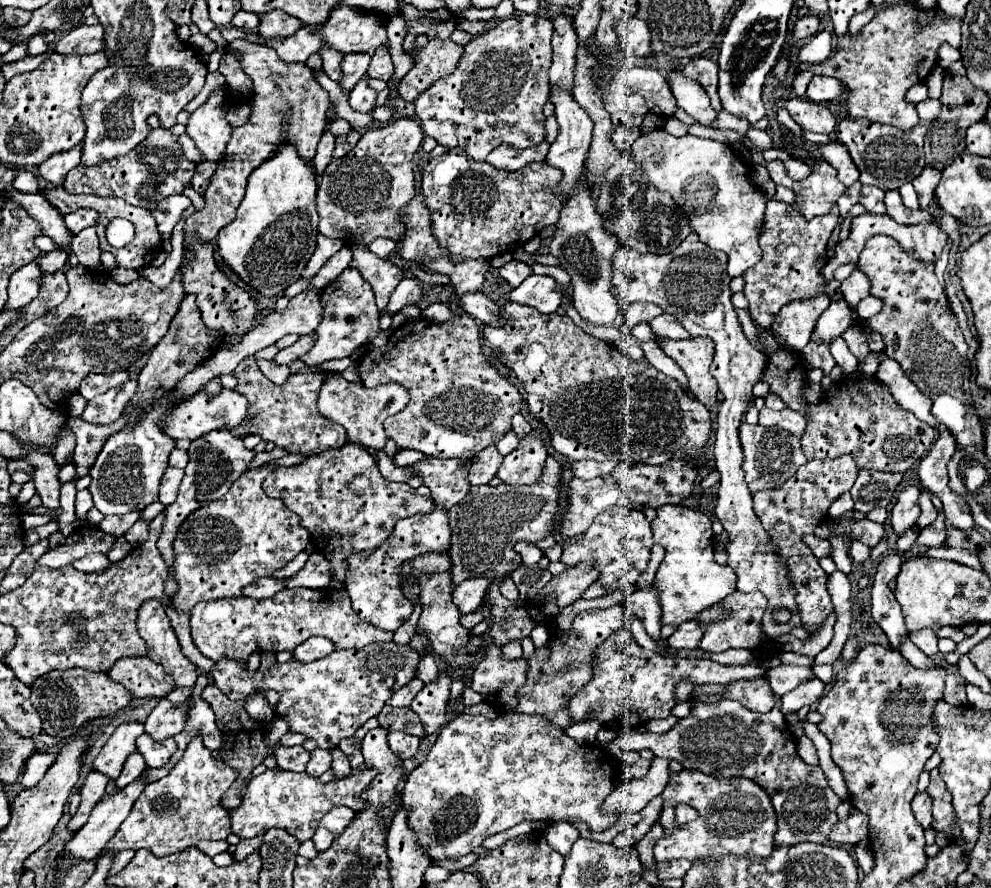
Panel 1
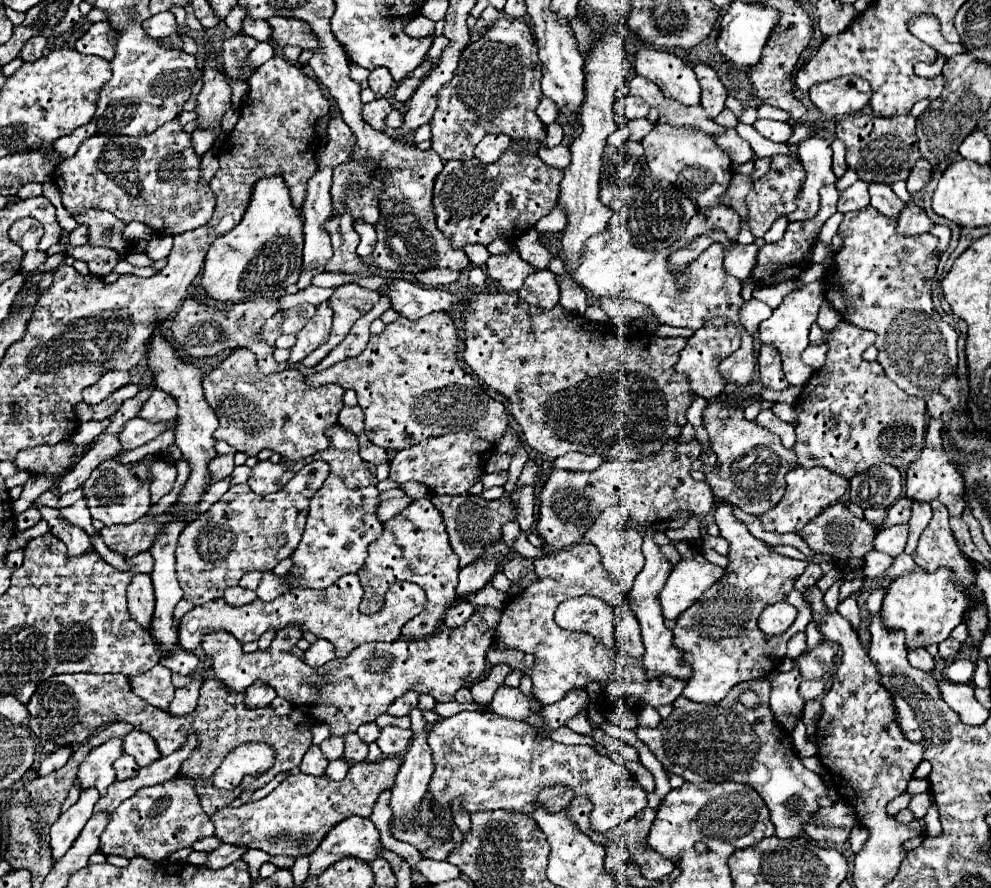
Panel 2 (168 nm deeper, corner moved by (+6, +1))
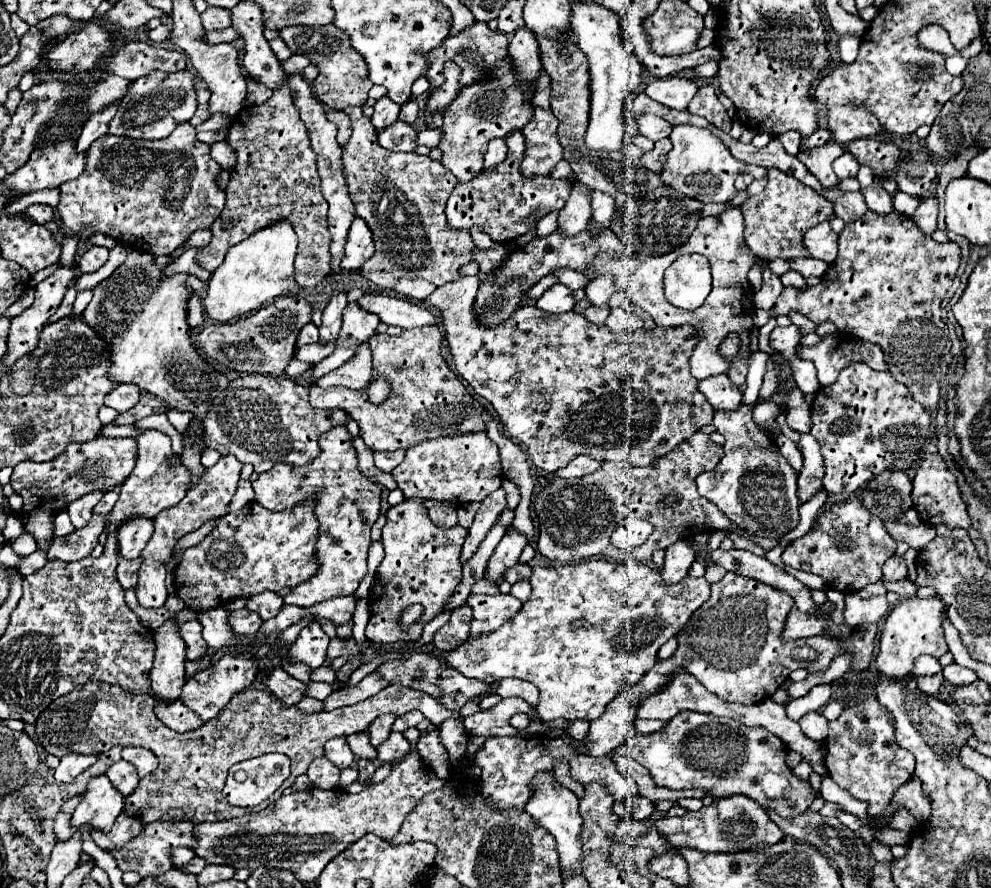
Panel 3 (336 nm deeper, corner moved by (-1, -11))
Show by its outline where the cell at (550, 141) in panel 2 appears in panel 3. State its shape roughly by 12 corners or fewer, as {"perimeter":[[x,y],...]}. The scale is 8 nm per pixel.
{"perimeter":[[565,160],[551,172],[553,178],[569,180],[575,178],[571,166]]}

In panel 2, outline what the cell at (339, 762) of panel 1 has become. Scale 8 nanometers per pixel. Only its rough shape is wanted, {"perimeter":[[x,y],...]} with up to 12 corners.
{"perimeter":[[330,736],[320,744],[328,760],[342,758],[344,738]]}

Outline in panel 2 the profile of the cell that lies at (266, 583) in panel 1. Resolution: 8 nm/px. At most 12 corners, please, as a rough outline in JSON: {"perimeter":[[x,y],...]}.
{"perimeter":[[242,586],[228,588],[224,600],[230,606],[250,604],[254,590]]}

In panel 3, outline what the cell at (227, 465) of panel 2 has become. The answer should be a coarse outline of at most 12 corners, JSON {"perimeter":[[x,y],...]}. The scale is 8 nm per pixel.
{"perimeter":[[221,456],[187,496],[153,520],[141,552],[137,598],[167,600],[173,546],[227,514],[241,462]]}

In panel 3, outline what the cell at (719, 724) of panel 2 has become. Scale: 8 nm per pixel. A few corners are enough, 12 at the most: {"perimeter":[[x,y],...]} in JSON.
{"perimeter":[[681,712],[629,738],[669,790],[803,814],[815,798],[765,728]]}

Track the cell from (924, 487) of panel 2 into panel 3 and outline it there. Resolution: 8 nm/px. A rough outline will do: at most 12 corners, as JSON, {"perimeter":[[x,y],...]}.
{"perimeter":[[935,440],[911,498],[929,526],[969,528],[967,506]]}

